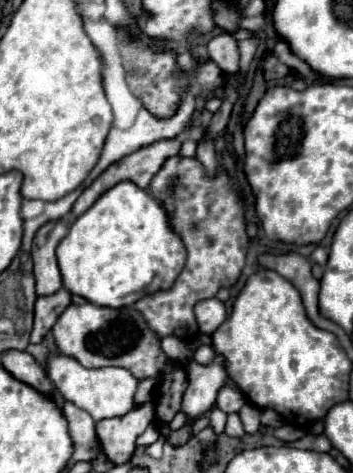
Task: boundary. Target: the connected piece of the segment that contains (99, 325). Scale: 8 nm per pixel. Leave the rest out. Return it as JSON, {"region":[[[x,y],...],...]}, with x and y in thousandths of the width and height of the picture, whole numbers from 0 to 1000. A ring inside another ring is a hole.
{"region":[[[258,638],[201,643],[167,668],[150,689],[150,710],[167,732],[167,744],[218,757],[241,778],[292,778],[292,774],[343,774],[365,782],[388,803],[439,799],[456,803],[456,854],[462,863],[439,867],[450,896],[479,896],[507,871],[518,829],[530,820],[530,778],[501,774],[456,740],[456,715],[416,689],[405,664],[382,647],[354,647],[354,698],[348,698],[348,655],[269,647]]]}

